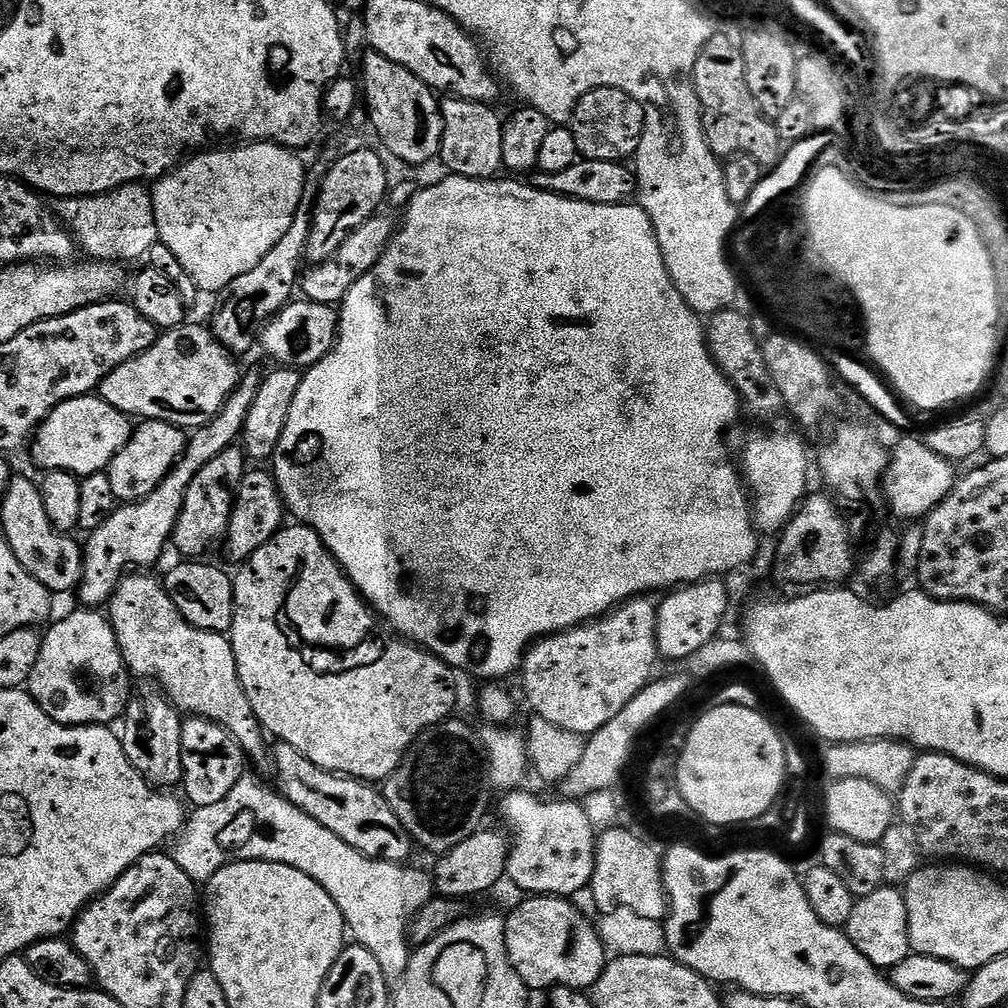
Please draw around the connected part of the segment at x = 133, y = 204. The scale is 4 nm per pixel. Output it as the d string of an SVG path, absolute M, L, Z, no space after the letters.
M143 183L123 184L103 196L69 196L59 201L54 211L60 223L72 233L85 257L109 262L143 261L150 246L159 241L151 191Z

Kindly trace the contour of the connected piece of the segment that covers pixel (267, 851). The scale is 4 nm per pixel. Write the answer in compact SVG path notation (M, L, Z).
M245 774L222 802L195 809L171 845L172 860L197 886L207 884L230 861L261 860L302 870L334 898L347 935L374 954L386 979L399 982L410 959L408 925L418 910L434 899L433 877L420 868L386 862L346 846L334 830L326 830L322 822L314 822L310 814L269 788L259 784L252 774Z

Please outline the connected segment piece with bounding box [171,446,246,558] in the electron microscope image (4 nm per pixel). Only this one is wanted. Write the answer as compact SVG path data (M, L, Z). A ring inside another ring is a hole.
M233 446L222 450L218 458L210 458L198 474L194 474L194 482L186 490L184 505L176 528L172 532L171 543L184 558L200 558L207 548L223 541L228 535L228 526L232 517L232 507L236 501L236 491L246 471L246 457L243 447ZM245 464L245 465L244 465Z

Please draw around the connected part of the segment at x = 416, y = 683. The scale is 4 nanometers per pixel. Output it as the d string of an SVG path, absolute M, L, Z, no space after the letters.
M299 522L289 523L276 532L270 538L270 542L262 546L262 550L258 550L249 560L243 561L239 568L240 573L235 573L232 582L234 618L230 629L230 639L238 666L238 678L242 682L242 690L246 698L250 698L250 706L256 716L256 721L260 723L261 729L269 737L277 736L275 739L279 743L294 746L298 754L302 754L307 760L314 762L314 766L327 772L335 772L338 776L365 782L383 782L390 774L394 774L394 770L398 770L404 756L412 749L412 743L427 728L433 728L435 724L443 724L455 713L452 711L456 708L457 673L448 665L443 664L437 656L425 652L423 648L416 647L415 644L385 627L380 617L372 611L363 596L350 583L348 575L341 570L340 564L330 554L330 550L322 542L320 535L308 525Z

